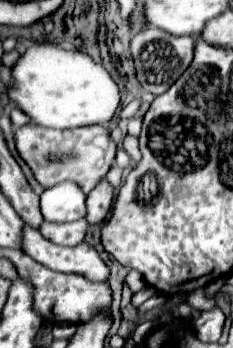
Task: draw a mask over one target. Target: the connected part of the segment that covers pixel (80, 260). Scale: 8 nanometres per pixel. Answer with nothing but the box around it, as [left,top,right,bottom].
[20,224,110,282]

